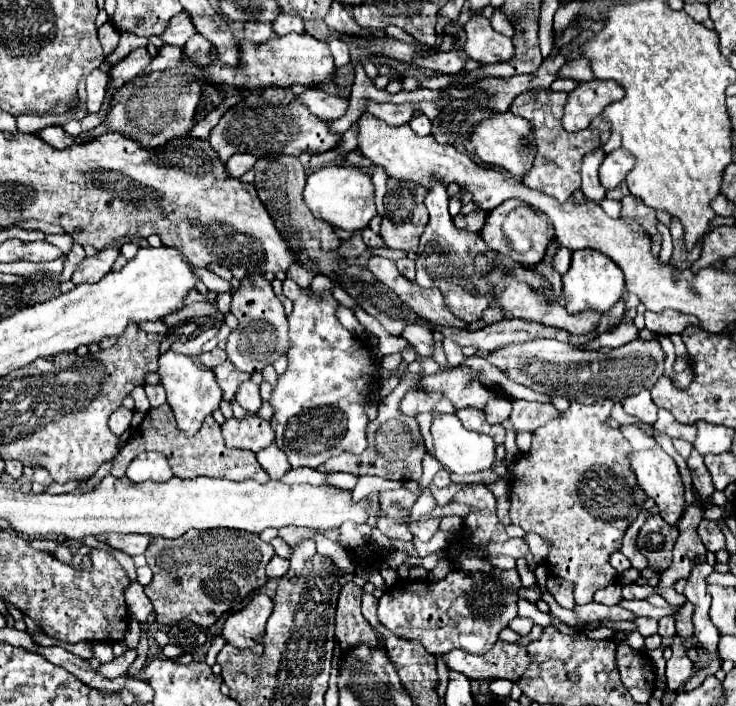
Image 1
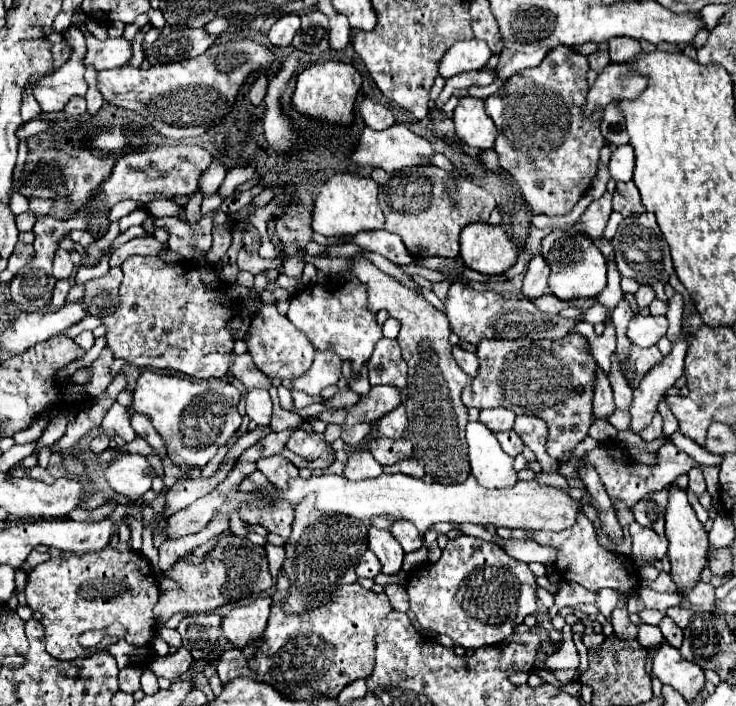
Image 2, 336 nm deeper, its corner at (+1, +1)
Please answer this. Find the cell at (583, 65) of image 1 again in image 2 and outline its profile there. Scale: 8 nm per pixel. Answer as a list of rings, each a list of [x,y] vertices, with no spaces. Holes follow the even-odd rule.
[[[612,37],[608,41],[608,53],[612,63],[628,63],[640,51],[640,43],[632,37]]]

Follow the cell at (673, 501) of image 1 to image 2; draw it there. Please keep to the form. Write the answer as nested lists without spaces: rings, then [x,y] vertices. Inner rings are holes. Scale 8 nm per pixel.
[[[668,485],[668,507],[666,507],[666,537],[670,541],[668,557],[672,563],[672,579],[682,589],[694,587],[698,581],[700,571],[706,567],[706,551],[708,551],[708,535],[704,531],[704,525],[696,519],[694,509],[688,503],[686,491],[678,485]]]

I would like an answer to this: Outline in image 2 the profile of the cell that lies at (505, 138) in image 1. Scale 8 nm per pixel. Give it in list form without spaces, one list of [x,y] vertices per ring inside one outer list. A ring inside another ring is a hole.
[[[462,97],[454,109],[454,129],[460,141],[476,149],[492,149],[496,141],[496,127],[484,111],[484,101],[476,97]]]

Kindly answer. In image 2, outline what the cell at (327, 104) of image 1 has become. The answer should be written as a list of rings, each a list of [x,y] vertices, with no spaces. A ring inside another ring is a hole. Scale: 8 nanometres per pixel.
[[[364,99],[360,105],[358,105],[358,111],[360,111],[360,117],[364,119],[364,123],[372,129],[388,129],[390,125],[394,125],[394,115],[390,109],[386,109],[382,103],[376,103],[372,99]]]

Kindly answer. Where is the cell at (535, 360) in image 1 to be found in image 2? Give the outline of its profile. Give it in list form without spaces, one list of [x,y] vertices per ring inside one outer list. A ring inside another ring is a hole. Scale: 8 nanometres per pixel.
[[[634,343],[630,345],[630,355],[628,355],[628,359],[624,361],[626,365],[632,365],[634,367],[634,373],[636,373],[636,377],[632,379],[632,381],[628,381],[628,385],[632,387],[632,389],[636,389],[638,385],[640,385],[640,379],[662,359],[664,355],[662,355],[662,351],[654,345],[654,347],[648,347],[648,349],[640,349],[640,347],[636,347]]]

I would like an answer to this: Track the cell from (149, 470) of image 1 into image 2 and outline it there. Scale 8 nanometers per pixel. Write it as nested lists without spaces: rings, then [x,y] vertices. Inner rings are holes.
[[[126,453],[106,467],[106,479],[110,487],[120,495],[130,497],[132,501],[150,489],[152,475],[152,467],[142,455]]]

